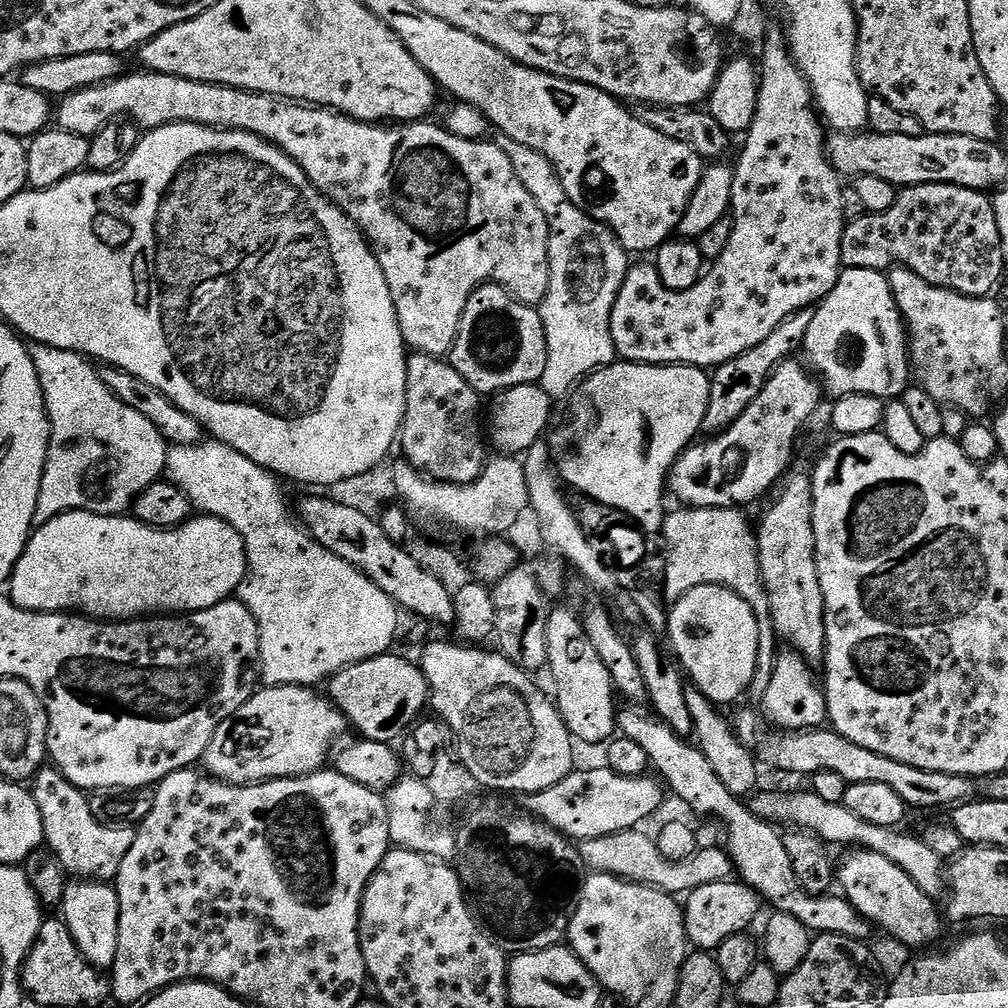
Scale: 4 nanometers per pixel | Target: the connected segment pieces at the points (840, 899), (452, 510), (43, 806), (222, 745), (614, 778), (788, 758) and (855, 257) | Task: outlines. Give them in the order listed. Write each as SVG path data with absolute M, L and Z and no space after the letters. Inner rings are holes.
M628 706L625 709L625 712L623 709L618 716L619 731L626 738L630 738L642 745L649 754L654 754L654 768L657 768L658 771L688 772L689 806L700 815L700 818L711 818L713 821L719 821L723 825L723 835L726 837L726 851L732 859L735 875L743 883L749 884L758 893L761 901L768 903L769 900L773 904L771 907L775 911L785 912L794 918L798 918L798 922L802 922L802 926L806 926L808 931L813 934L833 932L839 936L849 936L855 940L867 941L869 939L868 935L874 932L873 925L869 924L863 916L860 916L858 910L854 910L854 906L850 901L845 900L843 895L825 894L815 896L804 889L802 882L798 882L798 874L794 874L794 866L786 854L784 836L781 833L776 833L779 831L773 825L767 824L762 818L755 816L751 807L743 799L732 796L730 790L726 790L726 786L722 786L722 781L718 779L718 774L714 774L710 762L706 762L706 754L702 754L695 743L689 742L685 737L679 736L674 730L670 730L670 726L664 723L659 716L649 714L643 707Z
M493 455L484 465L482 474L478 474L478 478L469 484L447 484L441 480L430 480L407 460L397 460L397 464L392 464L390 468L391 487L396 492L416 492L416 508L428 520L448 523L460 532L469 532L479 538L500 538L519 522L523 512L529 511L526 470L515 455Z
M45 766L32 777L30 791L42 813L42 830L47 851L54 853L69 877L82 880L115 881L122 861L134 846L136 828L104 824L90 810L88 796L61 774L55 766Z
M283 684L281 688L269 688L267 686L261 687L261 692L253 691L249 695L248 701L242 705L238 711L230 718L226 718L222 722L222 726L218 726L218 730L214 730L214 738L210 738L210 746L206 746L204 751L204 759L202 761L202 768L209 776L214 776L218 780L224 780L227 784L262 784L266 780L288 780L291 776L309 776L312 772L319 772L325 767L324 764L329 763L330 753L333 751L332 743L343 734L346 729L346 721L344 716L336 708L335 704L328 699L327 695L318 693L308 686L301 686L298 684Z
M601 766L601 768L584 768L569 772L562 782L550 786L550 790L541 792L529 792L523 797L523 811L527 815L536 817L537 820L545 820L554 830L558 830L563 836L567 836L573 842L583 842L602 838L606 834L618 834L619 832L631 832L639 829L643 820L648 820L660 808L664 800L664 792L656 780L651 780L651 775L623 776L613 768Z
M753 712L738 713L736 720L734 718L734 729L740 741L747 748L752 749L761 765L769 764L780 772L797 772L805 778L811 778L817 772L833 772L849 785L858 782L878 782L882 786L890 786L890 790L894 790L894 794L898 794L898 798L902 798L909 809L945 808L948 810L977 795L977 785L967 776L938 774L930 770L918 770L918 766L906 766L902 762L894 762L894 758L886 758L886 754L874 754L874 750L866 750L866 746L858 746L858 742L850 742L850 738L838 734L828 726L809 728L802 732L760 728L761 721L757 713Z
M916 184L913 188L904 188L890 210L870 212L857 220L847 221L842 234L840 263L844 268L883 273L898 265L914 270L931 285L952 289L967 296L991 295L1006 269L1001 235L998 232L998 218L994 214L991 195L953 184Z

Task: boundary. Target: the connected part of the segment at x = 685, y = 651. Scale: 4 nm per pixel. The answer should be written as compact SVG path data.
M699 584L671 605L667 636L687 679L713 704L732 704L747 693L758 662L758 622L741 596L722 584Z

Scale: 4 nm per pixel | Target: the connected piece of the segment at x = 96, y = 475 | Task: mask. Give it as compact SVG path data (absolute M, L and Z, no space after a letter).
M33 343L29 347L28 353L34 362L34 370L38 370L38 382L44 391L48 421L52 424L52 437L50 438L50 446L46 454L46 466L42 474L42 486L38 490L38 506L34 510L33 525L36 528L46 526L46 522L58 518L64 512L93 512L99 516L119 516L127 513L131 509L132 501L137 500L141 496L146 490L146 486L150 486L155 480L159 480L164 476L166 454L170 447L168 441L165 440L164 435L154 426L154 422L142 418L142 414L138 414L138 410L126 406L126 402L122 402L114 395L110 390L110 386L106 386L106 382L102 382L97 365L89 357L82 356L78 352L62 350L58 346L46 346L45 344L37 343Z

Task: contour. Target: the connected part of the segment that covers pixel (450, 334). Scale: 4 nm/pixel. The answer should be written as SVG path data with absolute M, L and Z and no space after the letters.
M147 70L139 71L129 71L127 74L119 76L117 80L83 88L63 97L54 108L54 120L59 131L91 138L96 136L98 130L102 130L102 126L106 126L111 120L127 118L133 124L139 124L144 130L161 128L167 124L201 124L207 128L232 128L235 132L249 132L264 140L269 140L271 144L283 150L308 175L309 182L327 200L337 204L358 225L360 232L368 241L368 245L372 247L372 253L378 258L378 266L382 266L382 274L386 274L386 286L390 286L390 298L394 298L394 310L398 314L398 326L402 330L402 338L413 353L421 356L447 357L454 346L454 338L458 334L460 319L466 310L466 302L470 298L470 294L474 294L474 290L484 284L500 284L515 300L521 300L524 304L539 306L546 298L550 286L550 234L552 231L548 228L546 214L542 214L538 202L534 202L534 198L530 198L530 190L526 190L526 186L522 186L518 174L514 174L514 166L510 166L510 158L506 158L506 154L502 154L502 150L495 142L489 142L487 139L458 138L454 134L450 134L447 128L439 123L436 125L428 124L432 122L404 122L399 126L377 126L366 124L363 120L352 120L349 116L342 116L339 112L333 112L326 108L298 104L295 100L281 100L278 96L264 96L261 92L247 92L221 84L207 84L201 80L187 80Z

